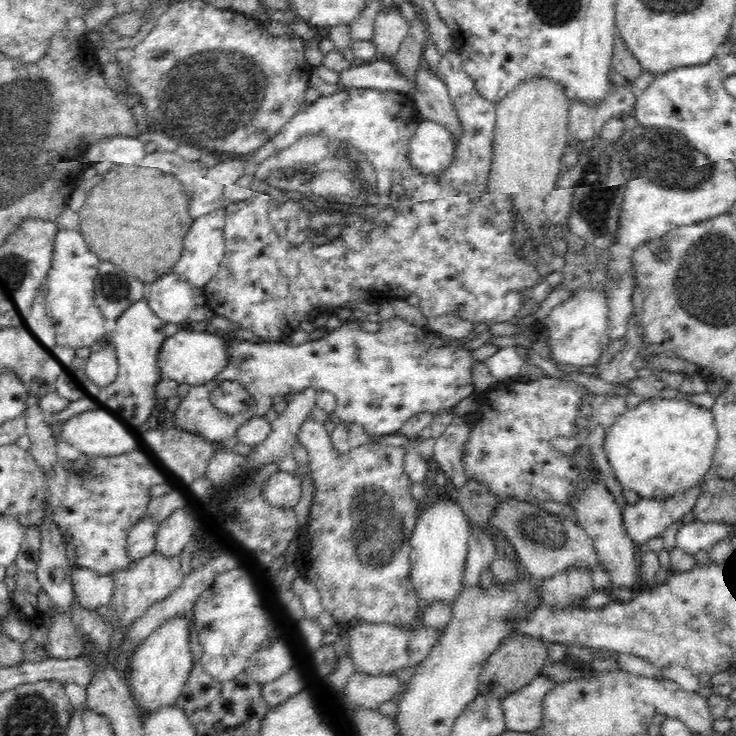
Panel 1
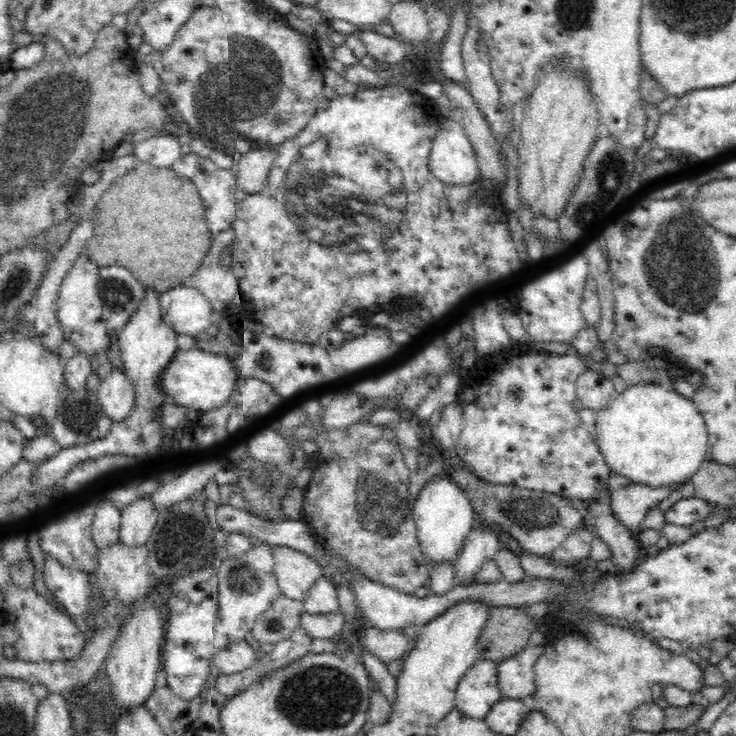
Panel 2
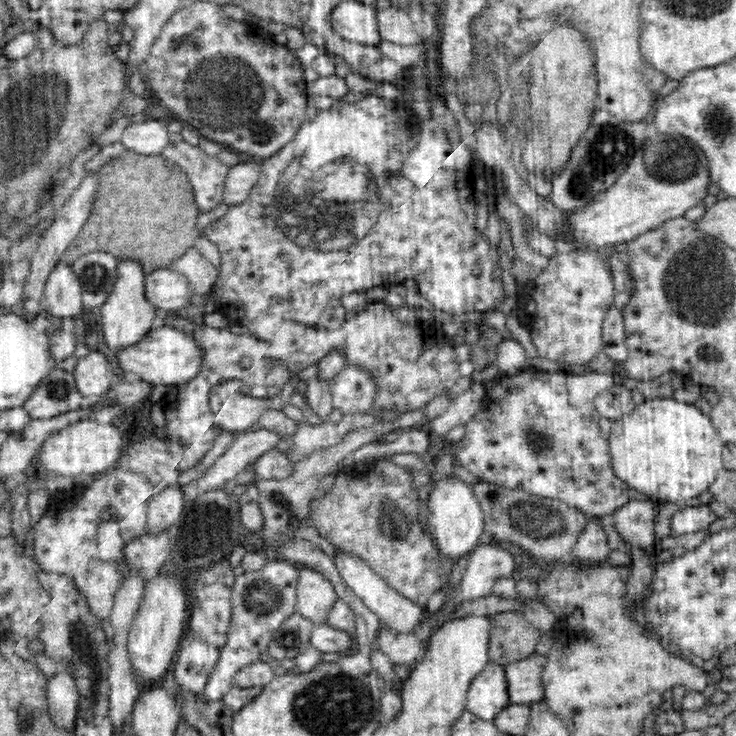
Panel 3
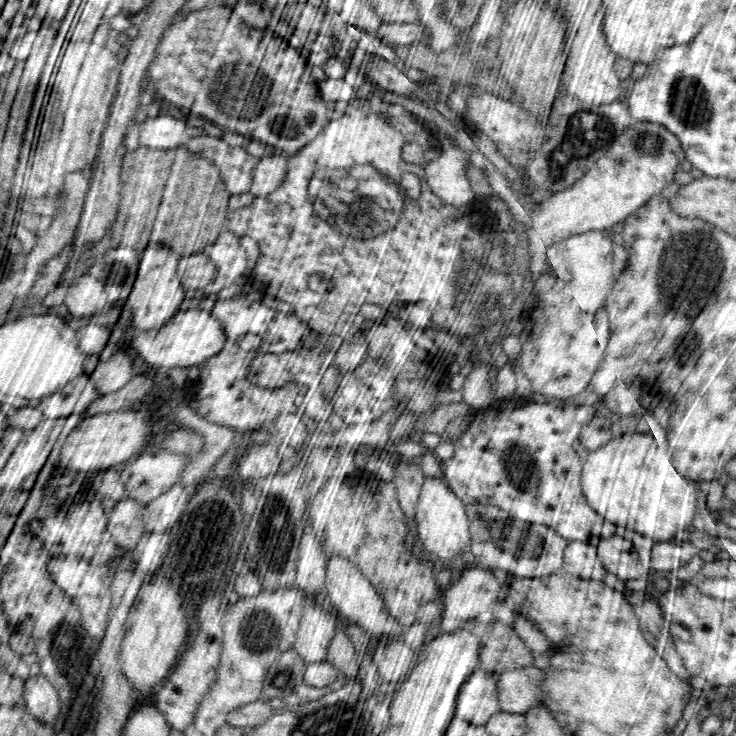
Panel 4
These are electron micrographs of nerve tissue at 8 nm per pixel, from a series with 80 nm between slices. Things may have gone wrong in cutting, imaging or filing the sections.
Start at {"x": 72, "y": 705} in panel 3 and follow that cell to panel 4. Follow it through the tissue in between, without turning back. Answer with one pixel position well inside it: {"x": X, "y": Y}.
{"x": 39, "y": 696}

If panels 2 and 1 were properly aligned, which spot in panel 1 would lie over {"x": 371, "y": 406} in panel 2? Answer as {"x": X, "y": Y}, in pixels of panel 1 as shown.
{"x": 373, "y": 433}

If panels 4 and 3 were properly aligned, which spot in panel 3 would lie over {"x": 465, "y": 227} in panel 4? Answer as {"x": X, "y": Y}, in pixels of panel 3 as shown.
{"x": 454, "y": 198}

